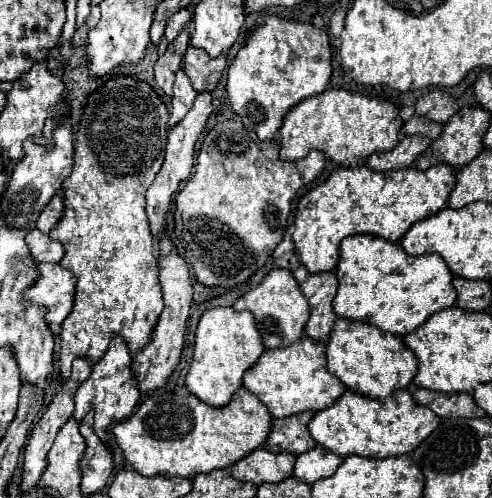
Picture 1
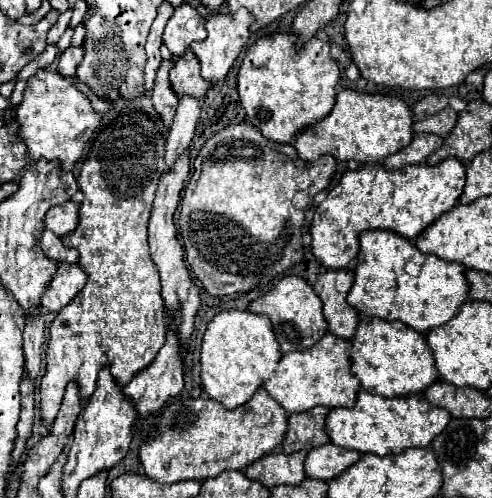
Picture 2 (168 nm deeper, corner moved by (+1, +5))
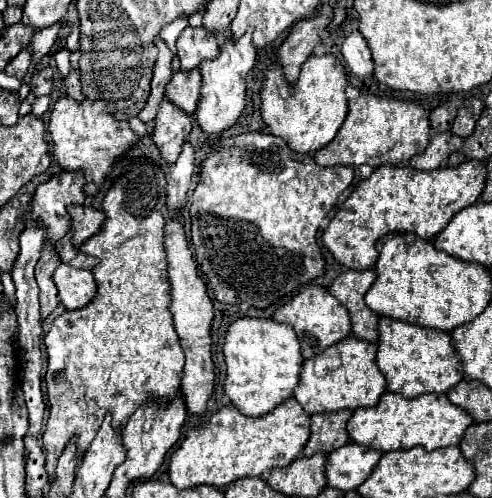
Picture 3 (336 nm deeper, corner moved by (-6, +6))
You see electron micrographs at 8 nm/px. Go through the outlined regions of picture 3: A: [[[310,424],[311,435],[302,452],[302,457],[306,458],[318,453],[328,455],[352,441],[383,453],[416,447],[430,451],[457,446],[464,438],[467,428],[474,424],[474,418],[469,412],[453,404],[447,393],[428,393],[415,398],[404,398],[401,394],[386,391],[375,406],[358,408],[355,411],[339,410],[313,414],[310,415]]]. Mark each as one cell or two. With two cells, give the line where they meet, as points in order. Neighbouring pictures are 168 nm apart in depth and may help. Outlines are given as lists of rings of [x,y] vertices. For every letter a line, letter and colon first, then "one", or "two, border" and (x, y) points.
A: two, border (353, 411), (352, 416), (345, 425), (351, 441)

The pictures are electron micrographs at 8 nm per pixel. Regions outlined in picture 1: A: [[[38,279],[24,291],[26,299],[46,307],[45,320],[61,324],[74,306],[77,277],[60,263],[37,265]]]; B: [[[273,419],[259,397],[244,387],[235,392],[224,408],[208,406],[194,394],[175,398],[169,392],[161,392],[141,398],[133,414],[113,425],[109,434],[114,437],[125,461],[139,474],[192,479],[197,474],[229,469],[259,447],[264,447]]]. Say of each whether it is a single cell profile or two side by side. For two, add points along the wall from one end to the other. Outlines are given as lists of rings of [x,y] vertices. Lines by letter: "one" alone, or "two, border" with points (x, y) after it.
A: one
B: one

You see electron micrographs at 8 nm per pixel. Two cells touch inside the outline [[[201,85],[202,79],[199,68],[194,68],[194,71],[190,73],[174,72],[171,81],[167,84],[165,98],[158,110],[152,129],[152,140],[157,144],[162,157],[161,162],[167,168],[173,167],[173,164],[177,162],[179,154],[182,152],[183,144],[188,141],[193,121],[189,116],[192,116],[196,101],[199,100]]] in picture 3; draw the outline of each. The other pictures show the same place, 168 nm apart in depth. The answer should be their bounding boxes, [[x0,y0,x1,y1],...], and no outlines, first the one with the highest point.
[[165,68,202,116],[152,99,192,168]]

